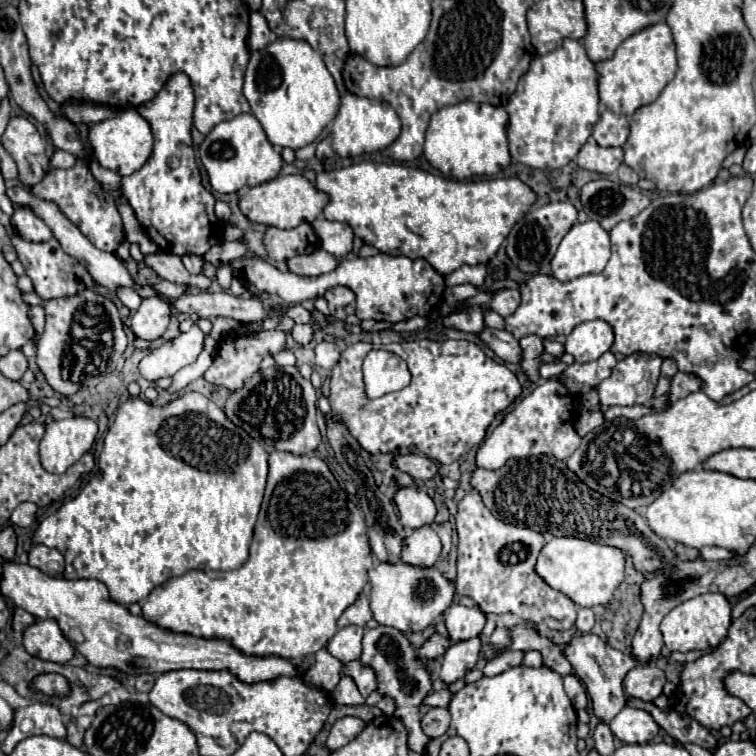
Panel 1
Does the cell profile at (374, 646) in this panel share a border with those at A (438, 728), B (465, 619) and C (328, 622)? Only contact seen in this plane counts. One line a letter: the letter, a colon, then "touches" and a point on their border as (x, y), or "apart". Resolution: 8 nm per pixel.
A: touches (421, 727)
B: apart
C: apart

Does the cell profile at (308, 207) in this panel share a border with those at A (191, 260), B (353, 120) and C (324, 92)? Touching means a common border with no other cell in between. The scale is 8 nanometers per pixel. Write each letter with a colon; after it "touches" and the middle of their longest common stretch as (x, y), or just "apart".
A: apart
B: apart
C: apart

